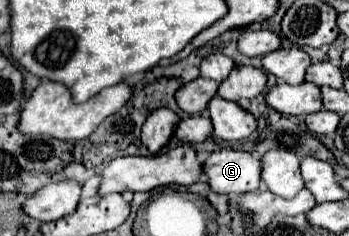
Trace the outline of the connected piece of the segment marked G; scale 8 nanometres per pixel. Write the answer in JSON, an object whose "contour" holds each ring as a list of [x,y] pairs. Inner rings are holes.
{"contour":[[[221,149],[203,165],[209,185],[217,193],[249,193],[261,183],[261,157],[249,151]]]}

